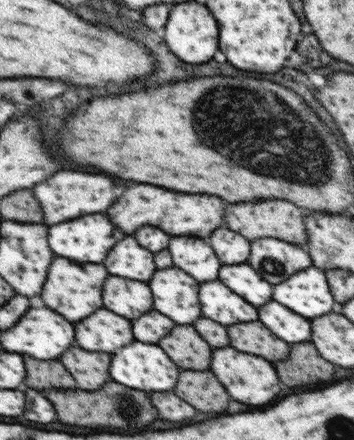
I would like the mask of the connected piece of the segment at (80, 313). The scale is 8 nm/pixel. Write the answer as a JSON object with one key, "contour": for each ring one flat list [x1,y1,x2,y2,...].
{"contour":[[65,258,53,260,53,268,49,268,49,284,45,284,45,292,41,292,41,300,47,308,53,308,57,314,65,316,65,320,79,322,93,314,97,308,103,308,101,292,103,282,107,278,107,270,101,264,75,264]]}

